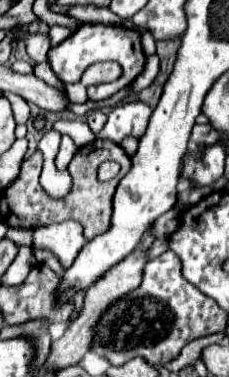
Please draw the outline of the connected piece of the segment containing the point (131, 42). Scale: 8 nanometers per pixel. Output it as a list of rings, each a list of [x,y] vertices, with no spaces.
[[[82,24],[78,30],[74,30],[74,34],[70,38],[66,38],[64,42],[60,42],[58,46],[54,46],[48,52],[48,62],[54,70],[54,74],[62,80],[62,82],[80,82],[84,70],[96,62],[104,62],[104,60],[112,60],[118,62],[122,68],[122,74],[106,84],[96,84],[96,86],[88,86],[88,100],[106,100],[110,96],[114,96],[116,92],[120,92],[122,88],[130,86],[142,72],[146,66],[146,56],[142,52],[142,44],[140,44],[140,32],[132,30],[132,28],[124,28],[124,26],[104,26],[104,24]]]

